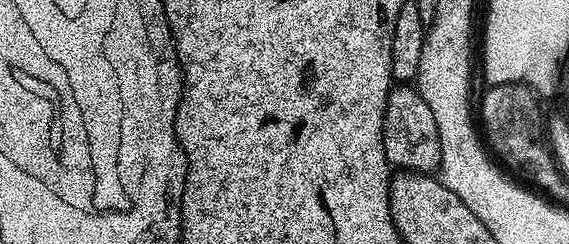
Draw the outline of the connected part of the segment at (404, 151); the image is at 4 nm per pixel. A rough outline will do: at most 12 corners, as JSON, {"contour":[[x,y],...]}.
{"contour":[[392,85],[383,143],[392,167],[438,171],[433,111],[414,85]]}

